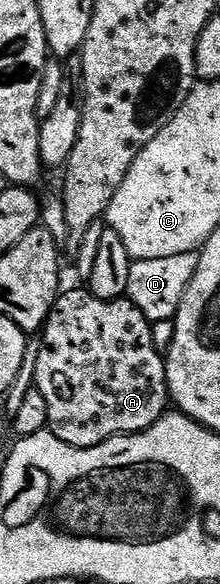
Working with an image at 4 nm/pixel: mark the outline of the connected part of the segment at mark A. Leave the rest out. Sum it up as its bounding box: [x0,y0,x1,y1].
[35,290,170,447]

